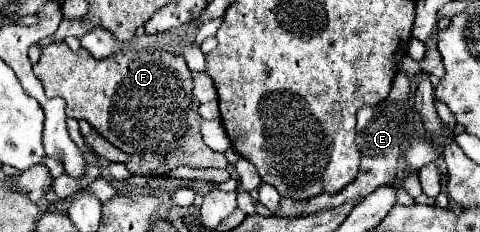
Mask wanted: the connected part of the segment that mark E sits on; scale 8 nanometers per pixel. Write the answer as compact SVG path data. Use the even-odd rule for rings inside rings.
M397 74L387 100L383 100L377 106L363 106L357 112L357 138L355 138L355 142L359 144L359 152L361 152L361 168L359 168L359 174L353 180L353 184L343 188L339 194L333 194L333 196L319 194L311 200L303 200L303 202L281 198L277 216L303 216L303 214L307 216L307 214L315 214L321 210L331 210L351 198L369 196L371 192L375 192L375 188L391 184L397 176L399 158L413 136L413 108L409 104L409 86L411 86L411 80L405 74Z

